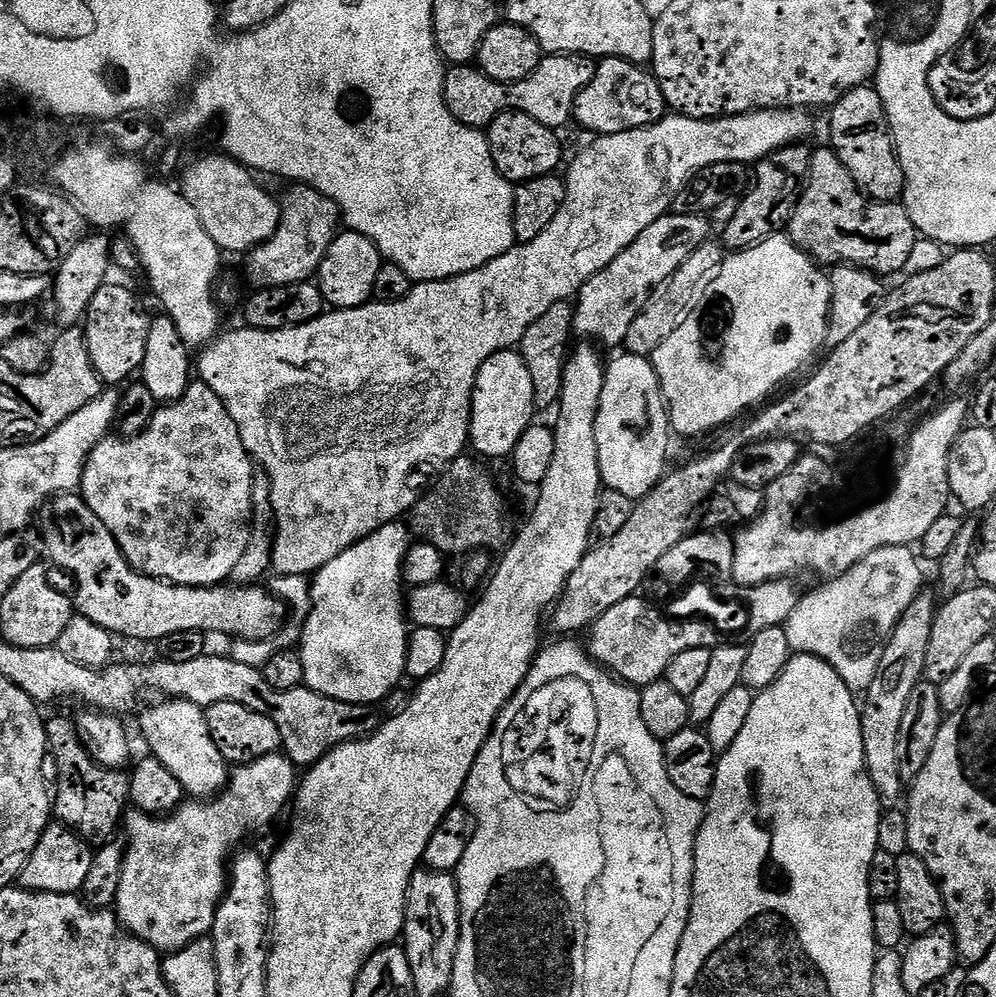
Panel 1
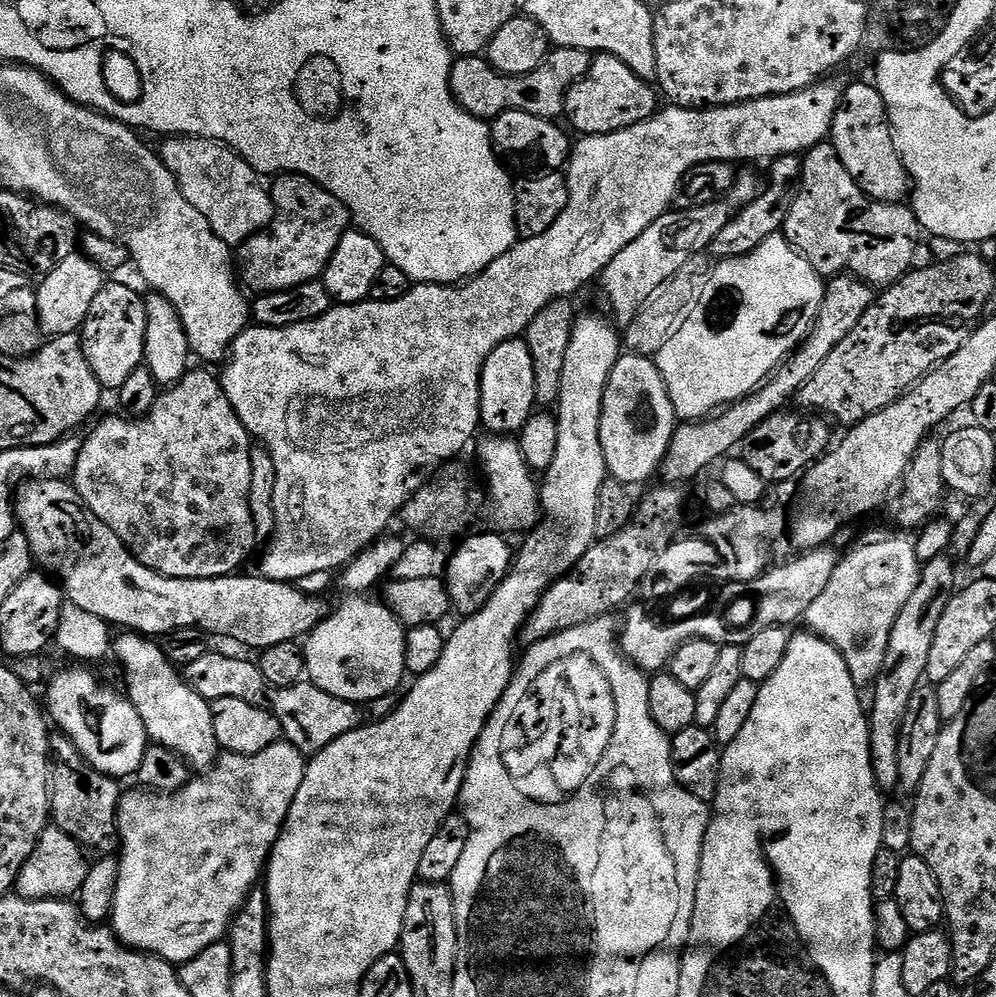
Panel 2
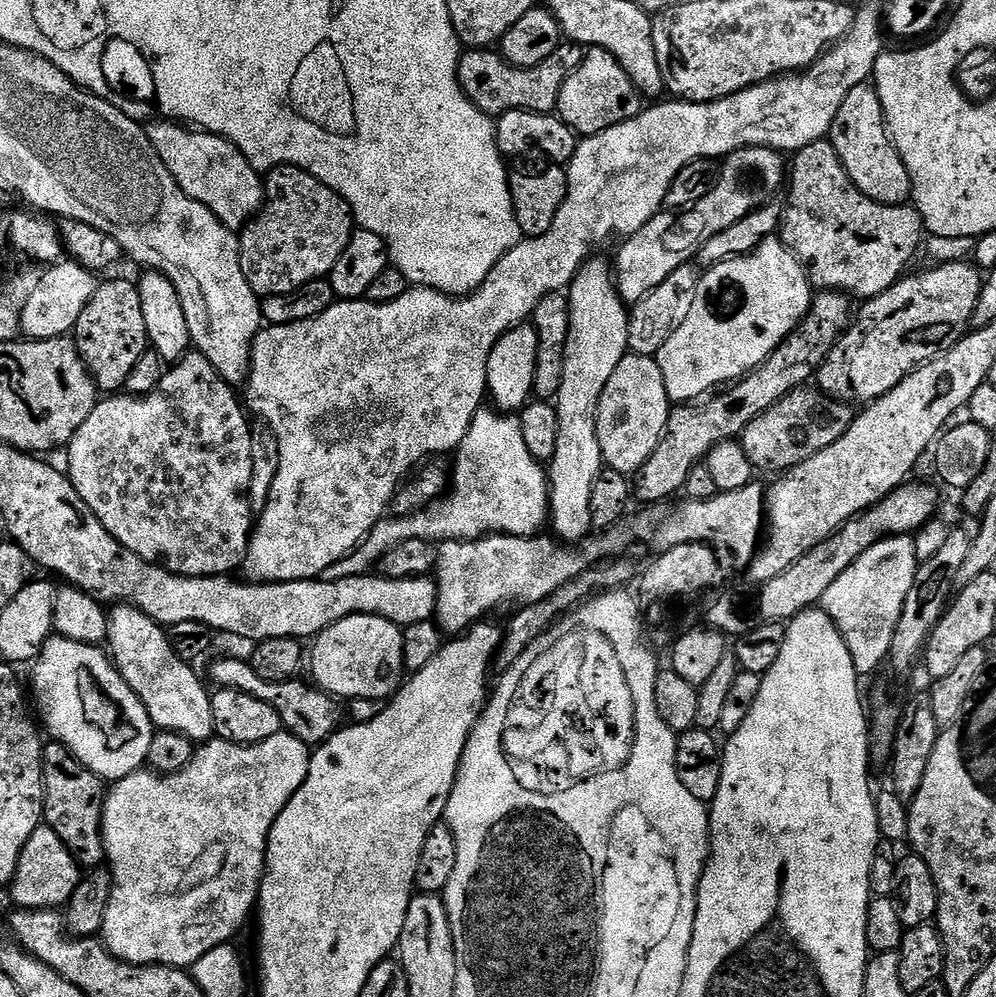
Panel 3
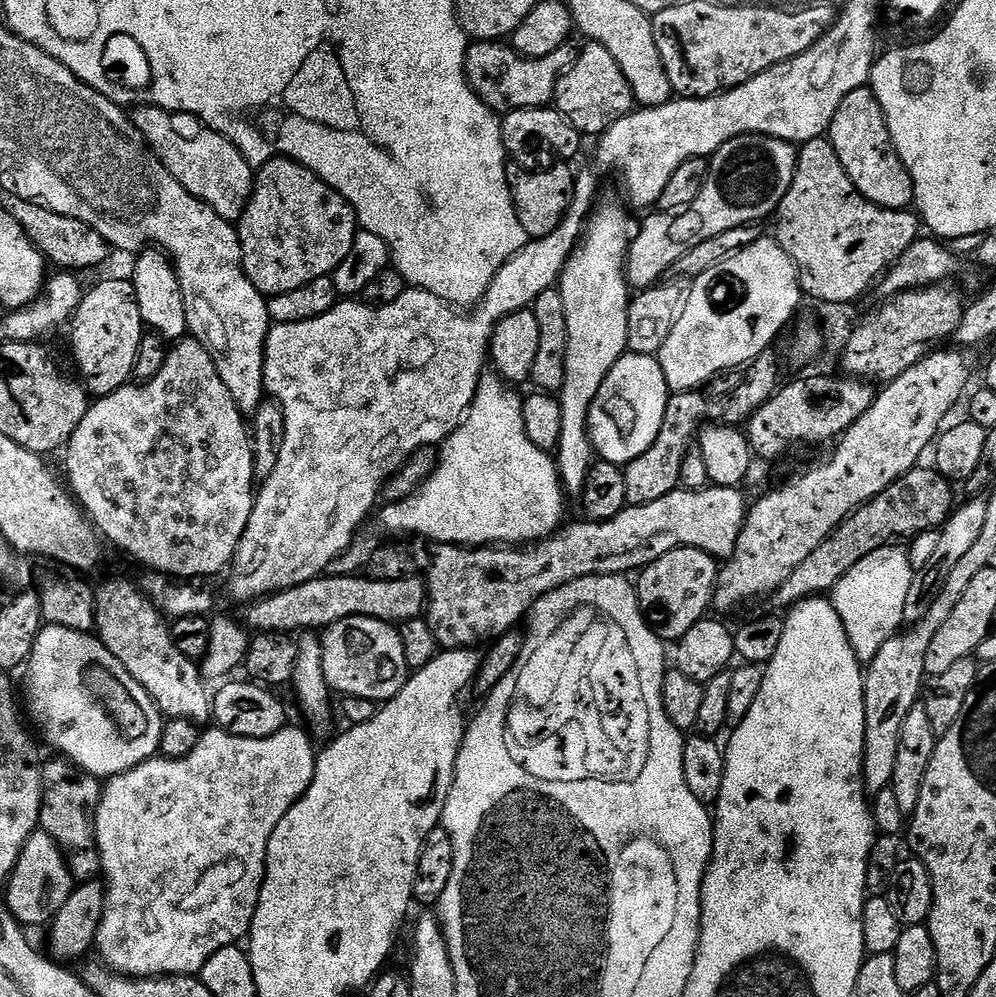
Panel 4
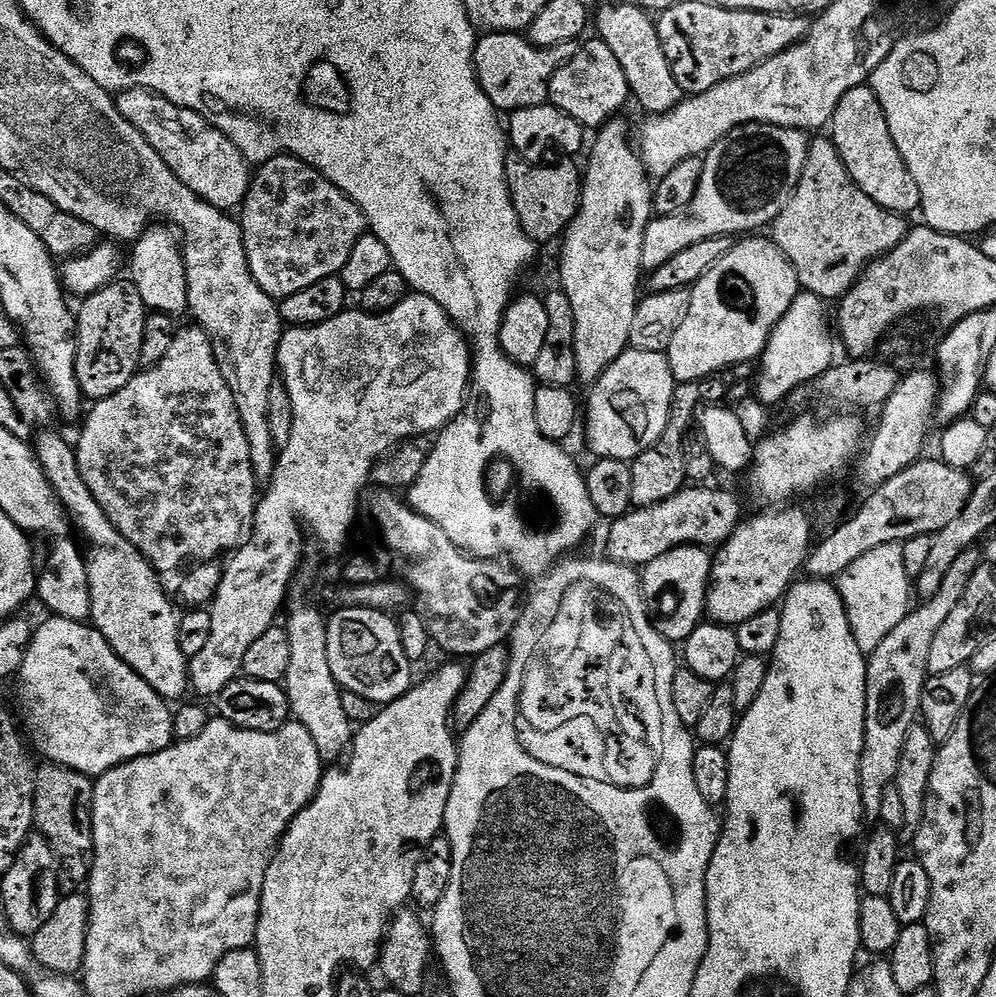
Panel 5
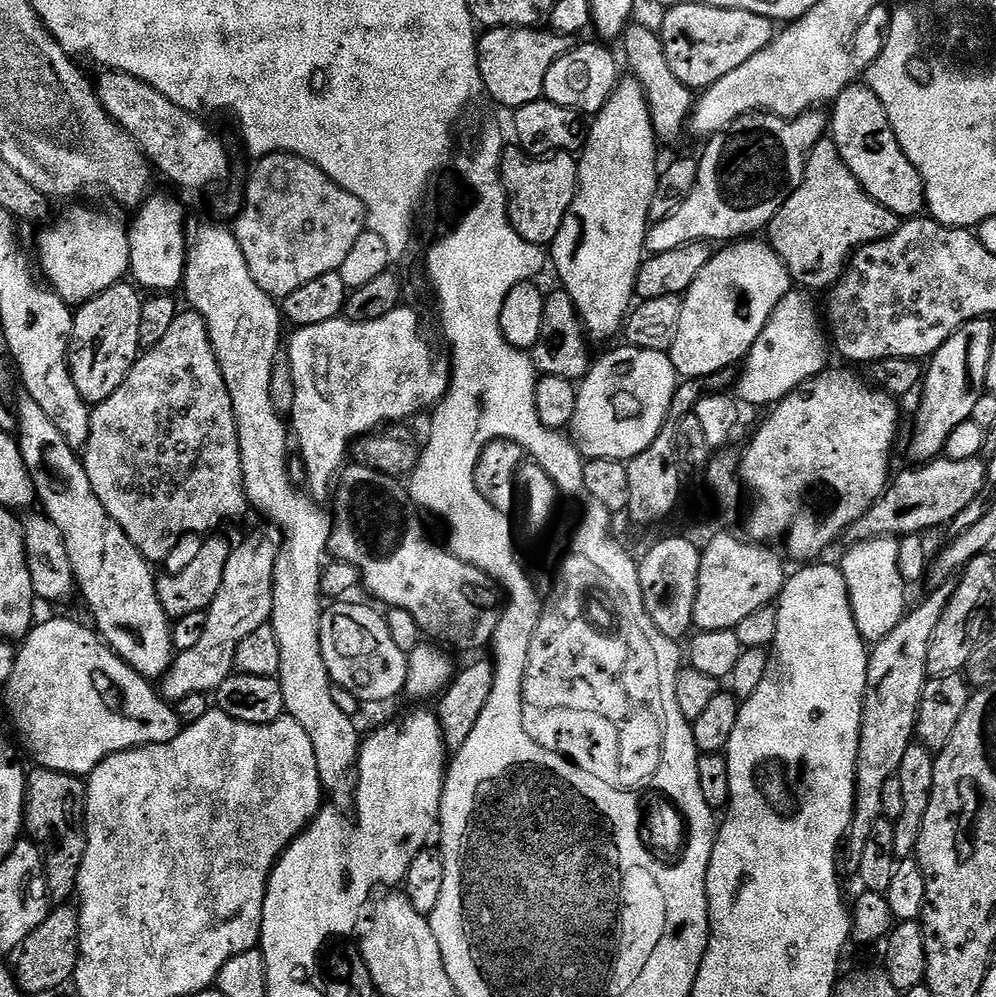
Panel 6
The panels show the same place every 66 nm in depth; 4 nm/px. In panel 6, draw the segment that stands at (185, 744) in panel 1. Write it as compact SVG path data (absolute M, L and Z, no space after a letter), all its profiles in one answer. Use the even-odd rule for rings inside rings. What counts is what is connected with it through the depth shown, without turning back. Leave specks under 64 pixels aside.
M24 394L17 399L16 414L22 462L26 462L26 470L32 479L43 515L48 516L50 522L54 522L54 526L62 530L62 538L66 538L66 554L70 554L70 566L72 573L76 575L78 592L84 595L84 600L92 611L91 623L95 631L139 676L152 682L159 681L172 664L174 649L172 624L158 598L158 576L157 573L152 573L153 565L140 553L138 546L134 546L134 542L126 538L126 530L122 530L122 526L118 526L118 522L114 522L110 514L106 514L106 506L98 502L98 494L94 494L94 486L90 486L90 477L86 475L83 459L78 455L77 449L72 448L66 438L62 438L62 430L58 430L58 426L54 426L54 422L46 418L42 406L38 406L34 398Z

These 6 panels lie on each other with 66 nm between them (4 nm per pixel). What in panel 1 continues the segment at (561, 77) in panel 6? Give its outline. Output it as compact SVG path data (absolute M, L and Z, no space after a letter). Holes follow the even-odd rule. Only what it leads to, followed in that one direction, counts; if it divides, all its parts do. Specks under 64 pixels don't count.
M617 56L603 57L596 65L594 78L590 80L590 86L582 90L582 94L576 99L575 123L580 123L586 131L596 136L609 136L610 134L622 134L631 128L645 128L669 115L670 109L662 92L662 86L656 80L655 72L649 70L643 64L635 64L626 58Z

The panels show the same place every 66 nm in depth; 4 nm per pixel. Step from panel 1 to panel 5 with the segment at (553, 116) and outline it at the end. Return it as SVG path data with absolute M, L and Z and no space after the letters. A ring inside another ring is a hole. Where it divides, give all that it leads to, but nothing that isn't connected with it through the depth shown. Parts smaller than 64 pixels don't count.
M488 32L481 35L476 41L476 53L472 59L473 66L476 67L476 77L490 102L504 114L511 114L539 104L548 103L548 83L554 74L569 58L576 53L575 43L554 46L553 48L535 48L531 42L523 35L514 32Z

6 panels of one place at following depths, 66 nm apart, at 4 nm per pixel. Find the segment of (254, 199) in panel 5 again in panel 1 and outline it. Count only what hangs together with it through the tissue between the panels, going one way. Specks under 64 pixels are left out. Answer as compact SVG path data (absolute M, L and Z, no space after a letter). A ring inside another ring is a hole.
M293 183L280 204L280 226L275 235L247 253L248 280L257 289L277 288L312 280L320 271L322 258L342 228L342 213L336 203L316 188Z

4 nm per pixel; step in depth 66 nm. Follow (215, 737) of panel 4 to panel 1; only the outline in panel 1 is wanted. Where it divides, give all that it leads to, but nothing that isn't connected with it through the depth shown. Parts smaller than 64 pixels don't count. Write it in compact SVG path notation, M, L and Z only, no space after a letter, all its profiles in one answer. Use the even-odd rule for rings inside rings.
M273 754L239 765L231 773L227 787L215 798L196 798L185 802L163 818L139 810L129 811L126 816L128 840L126 839L124 870L114 905L120 923L140 940L147 941L164 954L174 953L187 944L205 939L211 933L221 901L230 884L228 855L251 832L260 832L267 824L274 823L279 818L280 811L287 804L289 807L297 787L297 765L287 755Z

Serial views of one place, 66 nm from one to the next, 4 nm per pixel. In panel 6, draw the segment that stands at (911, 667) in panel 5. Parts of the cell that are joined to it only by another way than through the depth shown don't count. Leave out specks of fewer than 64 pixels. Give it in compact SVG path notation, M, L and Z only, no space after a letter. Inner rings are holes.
M952 582L932 588L921 604L916 604L913 608L911 605L905 611L898 626L894 626L894 630L890 630L886 638L871 645L856 759L856 801L846 847L842 852L842 868L845 873L848 871L849 874L855 874L858 870L866 838L870 838L874 822L882 819L882 786L886 786L889 778L896 775L898 766L902 766L906 750L914 743L918 706L924 683L930 678L926 666L926 658L930 654L930 638L934 638L934 630L938 630L938 622L942 622L942 614L946 614L946 606L950 606L950 598L955 589L956 585Z

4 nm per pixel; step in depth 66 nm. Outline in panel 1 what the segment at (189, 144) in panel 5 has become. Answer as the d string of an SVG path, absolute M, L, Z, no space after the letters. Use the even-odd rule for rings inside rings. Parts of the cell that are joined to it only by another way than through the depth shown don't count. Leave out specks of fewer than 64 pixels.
M227 154L219 155L202 157L185 174L182 191L221 250L247 254L275 235L280 226L280 204L241 161Z

